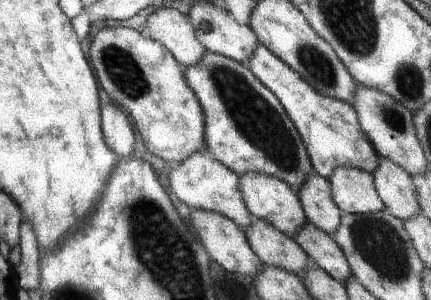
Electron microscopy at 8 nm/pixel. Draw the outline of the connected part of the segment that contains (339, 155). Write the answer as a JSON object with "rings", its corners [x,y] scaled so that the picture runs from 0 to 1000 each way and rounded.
{"rings":[[[606,140],[592,157],[592,173],[571,220],[647,330],[657,363],[680,403],[684,430],[691,430],[701,467],[710,473],[722,550],[729,550],[729,567],[745,590],[763,597],[777,557],[828,557],[870,583],[879,550],[879,510],[868,497],[858,460],[842,443],[821,353],[805,337],[754,323],[738,300],[726,297],[703,270],[701,257],[694,257],[691,243],[684,243],[684,233],[647,190],[638,190],[638,180]]]}

